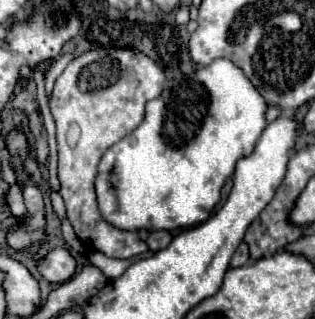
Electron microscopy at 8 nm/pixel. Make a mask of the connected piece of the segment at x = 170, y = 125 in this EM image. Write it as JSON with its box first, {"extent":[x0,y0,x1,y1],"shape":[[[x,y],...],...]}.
{"extent":[96,58,266,230],"shape":[[[218,58],[198,68],[192,78],[170,80],[164,92],[146,104],[144,122],[102,156],[96,194],[104,220],[120,230],[174,230],[206,222],[220,202],[220,190],[226,178],[234,174],[238,158],[254,150],[256,140],[266,128],[266,108],[262,94],[228,58]]]}

